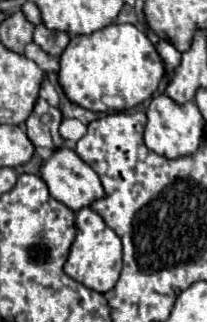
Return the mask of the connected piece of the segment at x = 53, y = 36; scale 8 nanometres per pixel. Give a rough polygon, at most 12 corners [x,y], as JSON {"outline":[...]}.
{"outline":[[36,26],[34,42],[48,54],[60,56],[70,36]]}

